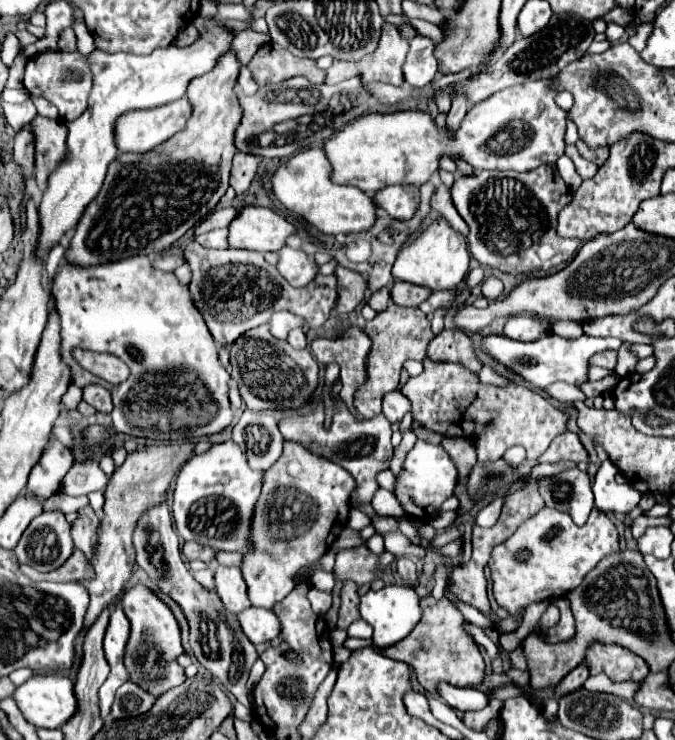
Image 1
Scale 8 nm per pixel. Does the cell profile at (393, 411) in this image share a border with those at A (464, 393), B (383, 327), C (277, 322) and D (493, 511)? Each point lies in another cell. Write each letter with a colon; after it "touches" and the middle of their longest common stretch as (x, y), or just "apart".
A: touches (407, 398)
B: touches (384, 396)
C: apart
D: apart

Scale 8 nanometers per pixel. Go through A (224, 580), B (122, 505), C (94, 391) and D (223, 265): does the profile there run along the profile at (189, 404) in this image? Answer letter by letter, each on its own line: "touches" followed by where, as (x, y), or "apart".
A: apart
B: touches (170, 440)
C: touches (107, 389)
D: touches (201, 317)

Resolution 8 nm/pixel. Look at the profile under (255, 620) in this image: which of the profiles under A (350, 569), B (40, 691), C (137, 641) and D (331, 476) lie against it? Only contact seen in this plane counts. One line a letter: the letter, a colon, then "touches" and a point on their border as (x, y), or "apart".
A: apart
B: apart
C: apart
D: touches (261, 607)

